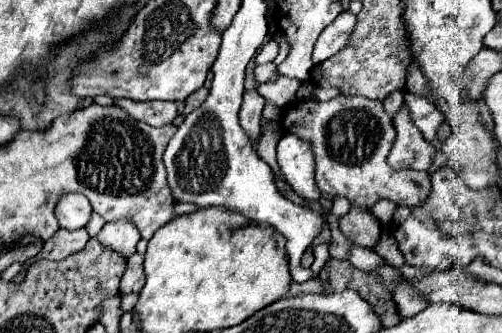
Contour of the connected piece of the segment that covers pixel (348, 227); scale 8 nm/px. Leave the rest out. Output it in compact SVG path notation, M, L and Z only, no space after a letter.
M353 206L351 212L341 218L339 226L353 244L363 248L375 248L381 236L377 218L369 210L357 210L357 206Z

